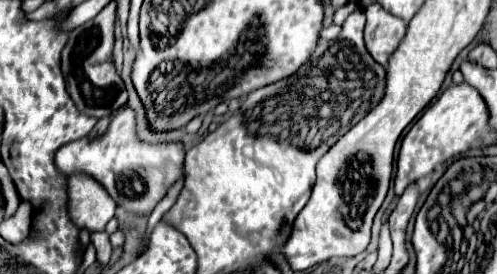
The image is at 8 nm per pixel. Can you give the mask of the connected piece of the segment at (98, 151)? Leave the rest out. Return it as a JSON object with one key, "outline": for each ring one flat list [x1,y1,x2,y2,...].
{"outline":[[128,107,120,111,120,115,114,115,108,129,96,139,88,139,86,135,78,141,62,145,54,155,54,163,56,169,66,177,74,173,84,173,96,179,116,201,118,207,148,217,156,207,156,203,166,195,166,191,178,179,184,177,184,157,186,149,180,141,168,143,142,141,136,133,136,113]]}

